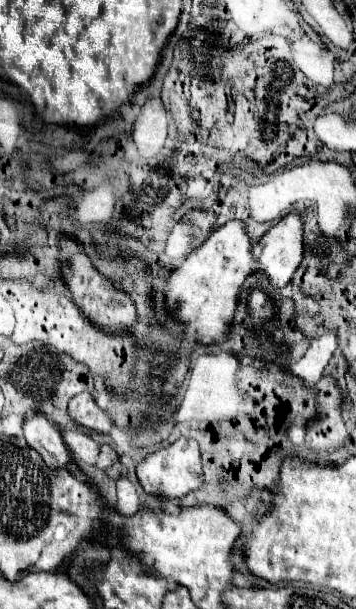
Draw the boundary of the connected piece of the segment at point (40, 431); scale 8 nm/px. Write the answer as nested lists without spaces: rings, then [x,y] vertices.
[[[33,415],[23,423],[23,437],[33,447],[49,467],[67,467],[71,461],[71,453],[61,439],[57,427],[49,425],[45,415]]]

